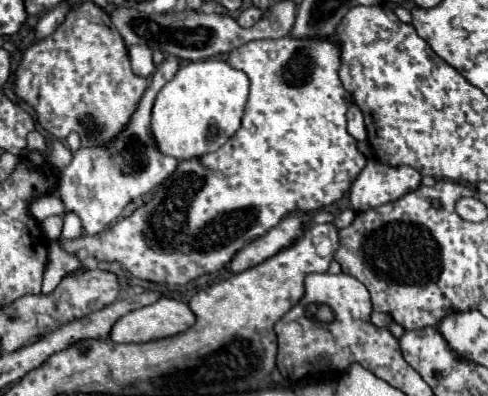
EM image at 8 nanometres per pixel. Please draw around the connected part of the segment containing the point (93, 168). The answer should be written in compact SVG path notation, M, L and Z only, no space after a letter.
M167 56L167 60L163 60L163 64L157 66L151 84L145 96L141 98L137 112L133 114L133 120L109 148L79 148L73 154L71 164L59 174L59 192L65 210L75 212L81 218L87 234L103 232L111 222L119 218L119 214L129 202L133 202L137 196L145 192L151 192L155 186L165 182L175 172L179 162L171 156L161 156L161 152L157 152L149 122L157 92L177 74L181 62L183 60L177 56Z

